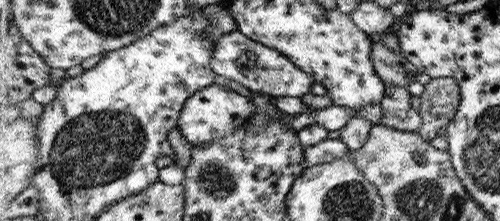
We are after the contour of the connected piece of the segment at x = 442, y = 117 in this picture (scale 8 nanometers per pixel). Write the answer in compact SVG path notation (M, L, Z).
M432 78L421 93L421 105L418 111L422 124L417 129L417 132L431 142L437 135L440 129L448 126L448 123L454 118L461 102L461 87L454 78Z

